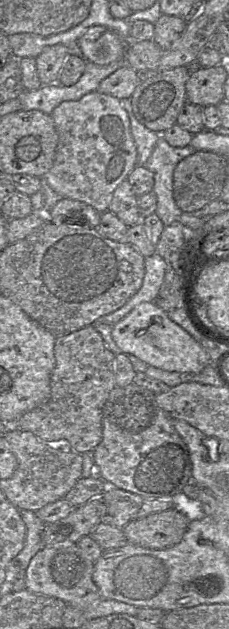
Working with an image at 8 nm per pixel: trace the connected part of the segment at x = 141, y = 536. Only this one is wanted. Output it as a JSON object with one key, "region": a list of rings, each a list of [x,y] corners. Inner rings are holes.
{"region":[[[169,508],[142,518],[135,518],[123,527],[127,543],[149,549],[166,549],[178,544],[188,529],[190,519],[181,511]]]}

